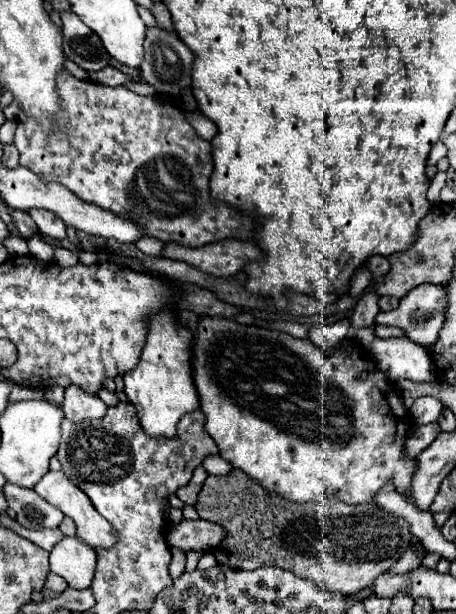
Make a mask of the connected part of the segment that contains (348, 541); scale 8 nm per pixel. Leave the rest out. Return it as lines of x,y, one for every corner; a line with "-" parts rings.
234,468
228,476
208,476
200,496
196,510
200,518
212,520
228,532
224,542
218,548
212,548
218,564
236,570
254,570
260,566
280,566
284,570
294,572
300,578
312,578
314,582
326,586
328,590
338,590
346,596
356,594
362,588
374,584
376,576
388,572
398,558
408,550
412,542
410,524
378,506
372,504
344,504
338,500
326,502
292,502
282,496
276,496
256,484
248,474

